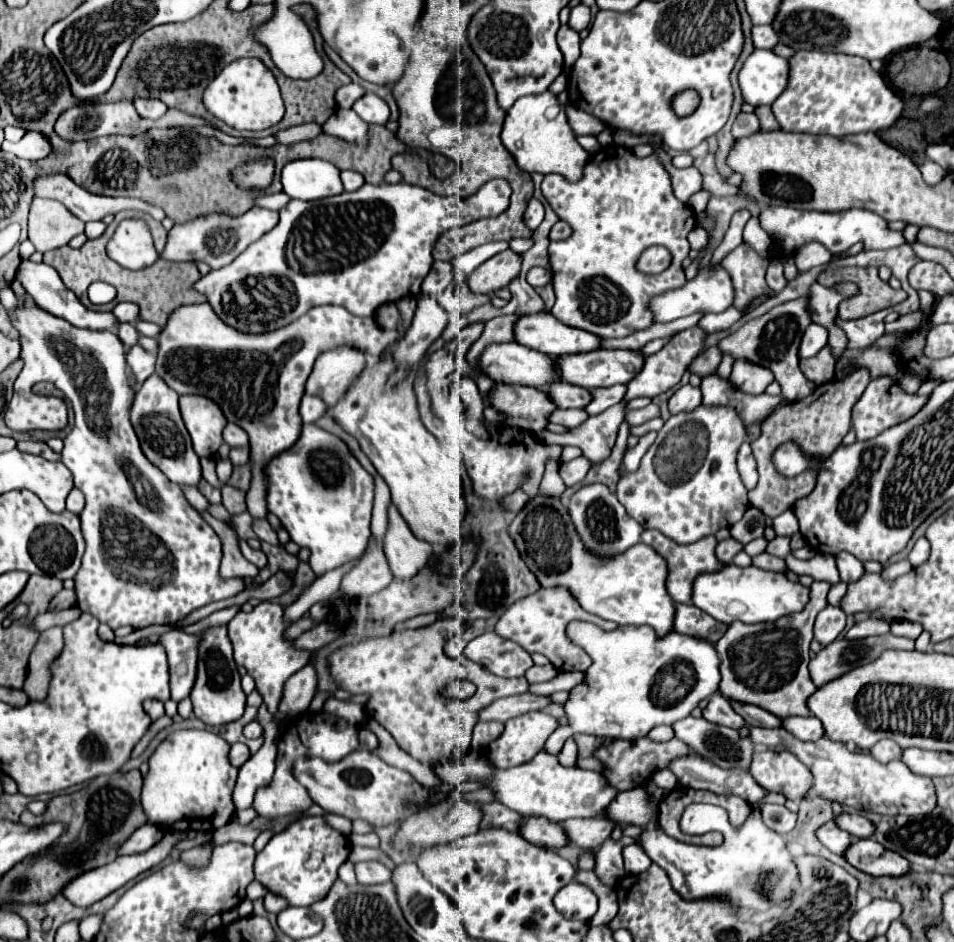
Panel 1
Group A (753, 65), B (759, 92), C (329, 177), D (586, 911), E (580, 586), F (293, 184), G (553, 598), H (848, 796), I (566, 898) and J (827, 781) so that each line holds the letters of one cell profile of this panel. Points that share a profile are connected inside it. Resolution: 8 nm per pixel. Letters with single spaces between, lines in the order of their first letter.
A B
C F
D I
E
G
H J

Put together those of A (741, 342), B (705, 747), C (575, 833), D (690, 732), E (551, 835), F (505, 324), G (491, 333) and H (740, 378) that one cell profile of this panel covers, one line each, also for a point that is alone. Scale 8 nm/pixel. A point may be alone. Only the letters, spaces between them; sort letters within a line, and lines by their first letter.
A
B D
C
E
F G
H

